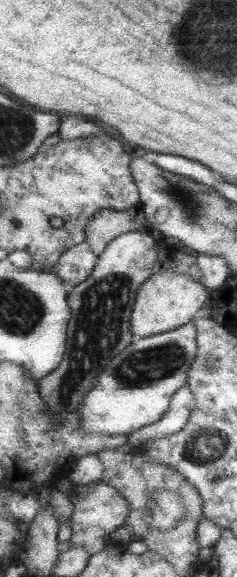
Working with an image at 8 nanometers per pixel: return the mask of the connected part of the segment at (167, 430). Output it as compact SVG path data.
M186 385L174 397L174 403L170 411L167 412L165 419L158 424L131 433L130 443L137 449L143 448L147 446L149 441L167 438L186 431L197 407L198 397L193 392L193 388L190 385Z

